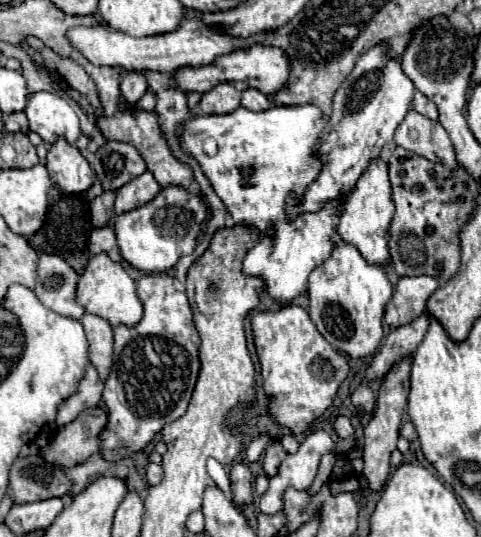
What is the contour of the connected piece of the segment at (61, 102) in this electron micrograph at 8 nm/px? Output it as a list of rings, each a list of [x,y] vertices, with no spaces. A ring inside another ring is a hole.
[[[38,91],[30,95],[24,113],[30,121],[30,129],[46,143],[54,143],[58,137],[66,137],[68,143],[76,143],[80,137],[78,115],[58,93]]]

